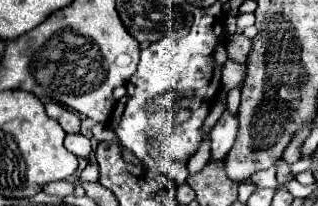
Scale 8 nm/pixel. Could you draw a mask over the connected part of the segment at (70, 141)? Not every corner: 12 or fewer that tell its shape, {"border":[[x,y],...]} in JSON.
{"border":[[67,134],[65,148],[89,160],[91,140],[83,134]]}

